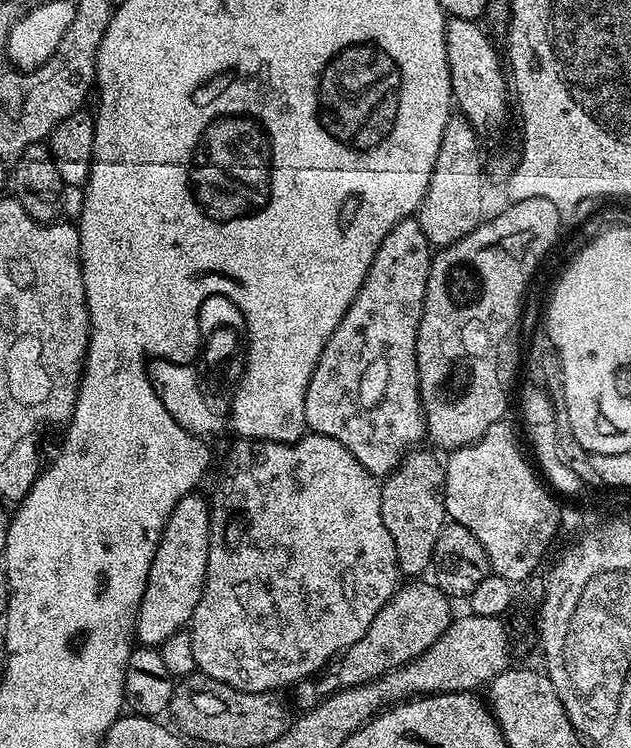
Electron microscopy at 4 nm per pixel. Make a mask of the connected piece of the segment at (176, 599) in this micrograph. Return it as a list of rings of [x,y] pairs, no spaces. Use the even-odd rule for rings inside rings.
[[[189,494],[176,503],[158,550],[150,562],[150,574],[142,602],[136,615],[135,639],[144,646],[159,646],[174,633],[187,629],[198,606],[198,598],[204,593],[204,579],[208,565],[208,543],[210,542],[210,504],[197,494]]]

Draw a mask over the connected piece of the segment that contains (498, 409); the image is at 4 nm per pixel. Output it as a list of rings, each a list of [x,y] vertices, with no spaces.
[[[526,198],[525,200],[513,200],[507,205],[509,208],[504,208],[496,217],[491,220],[491,218],[485,219],[482,223],[476,227],[473,232],[466,234],[466,238],[462,238],[458,242],[454,242],[450,246],[439,249],[432,257],[432,265],[430,266],[430,278],[426,282],[426,298],[424,299],[424,305],[422,306],[422,322],[418,326],[418,342],[416,343],[416,361],[418,362],[418,386],[420,387],[420,405],[424,411],[424,426],[426,429],[427,439],[433,440],[440,448],[448,448],[447,450],[455,450],[457,448],[465,448],[467,444],[472,444],[475,440],[480,440],[482,434],[486,434],[486,430],[490,430],[490,426],[494,426],[494,422],[505,419],[506,413],[504,411],[508,408],[508,396],[504,393],[504,384],[500,381],[500,352],[502,356],[502,349],[504,348],[504,339],[506,338],[506,333],[508,333],[508,326],[512,323],[513,317],[517,313],[517,300],[520,300],[521,288],[524,288],[524,282],[528,279],[529,272],[532,271],[533,264],[536,264],[537,257],[540,256],[542,252],[545,251],[548,244],[557,243],[555,239],[556,226],[557,226],[557,216],[554,206],[554,202],[550,202],[547,198]]]

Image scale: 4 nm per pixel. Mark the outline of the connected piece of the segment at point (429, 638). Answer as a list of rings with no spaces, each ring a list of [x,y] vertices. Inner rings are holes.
[[[416,578],[404,582],[397,587],[396,593],[388,599],[386,606],[374,614],[374,622],[370,622],[370,630],[358,638],[339,657],[340,684],[353,688],[376,680],[395,668],[406,666],[414,658],[418,658],[452,625],[454,611],[453,601],[435,583],[424,578]],[[408,583],[408,584],[404,584]]]

